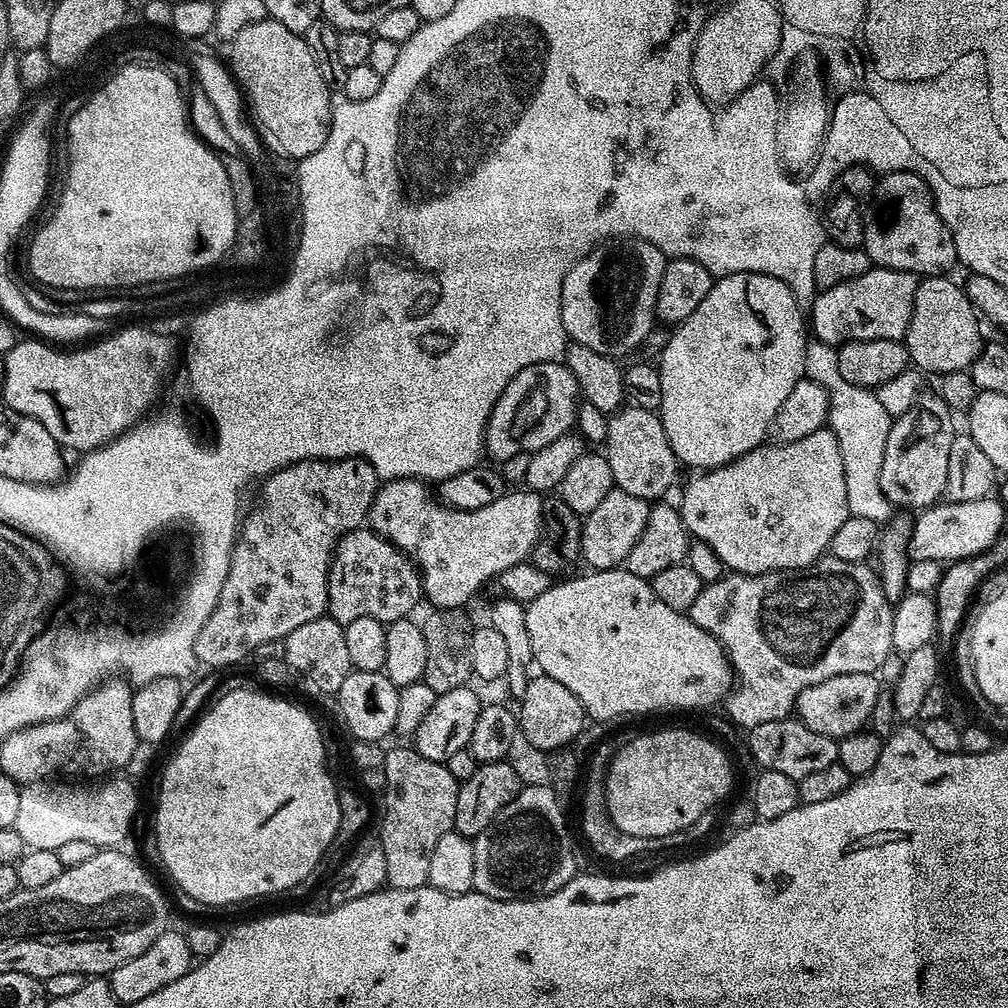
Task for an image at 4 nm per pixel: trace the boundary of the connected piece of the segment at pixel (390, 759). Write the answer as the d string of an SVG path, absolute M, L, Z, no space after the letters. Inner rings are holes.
M415 747L388 748L384 753L386 762L386 786L382 793L384 799L384 817L380 820L378 835L382 850L386 850L386 878L393 888L414 890L428 884L430 874L430 853L434 850L442 834L453 831L454 809L458 806L460 784L450 774L447 763L430 758L422 758Z

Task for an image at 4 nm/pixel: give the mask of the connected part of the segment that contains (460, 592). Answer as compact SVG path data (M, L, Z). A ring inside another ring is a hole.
M409 478L407 480L389 480L381 483L379 490L376 492L376 497L372 499L372 505L368 511L368 518L366 521L367 527L371 528L373 532L381 536L383 540L388 540L395 548L399 548L405 556L411 558L416 567L420 570L420 582L422 585L422 596L425 601L429 600L431 607L436 610L460 610L464 607L463 604L479 590L483 584L491 585L497 576L502 575L506 570L510 570L510 566L518 566L525 563L532 555L532 548L540 540L540 534L544 526L544 500L541 493L530 492L527 490L508 490L502 498L498 498L498 502L490 502L490 506L482 506L477 512L463 512L461 508L450 508L447 504L441 502L434 495L427 483L423 480Z

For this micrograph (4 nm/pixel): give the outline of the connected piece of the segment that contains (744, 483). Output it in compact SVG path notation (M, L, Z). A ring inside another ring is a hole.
M825 426L814 430L812 434L798 438L796 441L765 443L759 448L750 450L742 454L737 460L731 460L728 464L723 464L721 468L709 468L701 471L684 488L684 497L678 501L680 516L684 520L684 527L695 539L701 540L714 550L724 563L725 569L732 572L743 572L746 576L757 576L763 572L786 572L794 568L805 568L813 564L815 560L821 559L828 552L830 538L846 522L848 507L846 506L846 474L842 470L842 450L838 450L838 438L833 434L832 429Z

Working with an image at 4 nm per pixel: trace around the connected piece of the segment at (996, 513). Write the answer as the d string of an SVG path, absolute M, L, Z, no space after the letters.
M987 496L974 502L937 502L912 520L912 533L908 539L908 554L912 560L939 560L955 562L969 560L987 552L997 543L1004 528L1005 505L999 499Z

